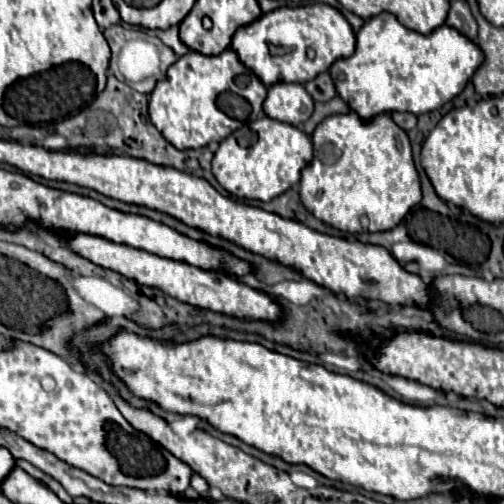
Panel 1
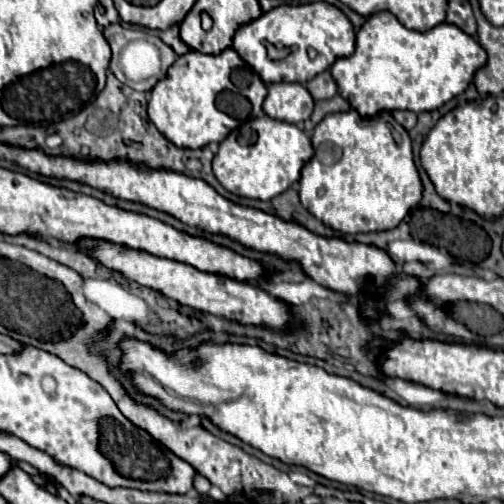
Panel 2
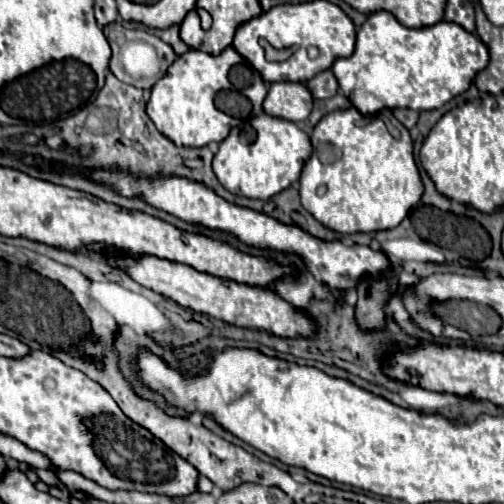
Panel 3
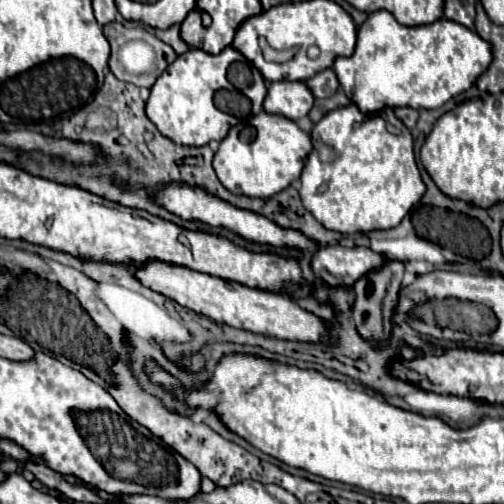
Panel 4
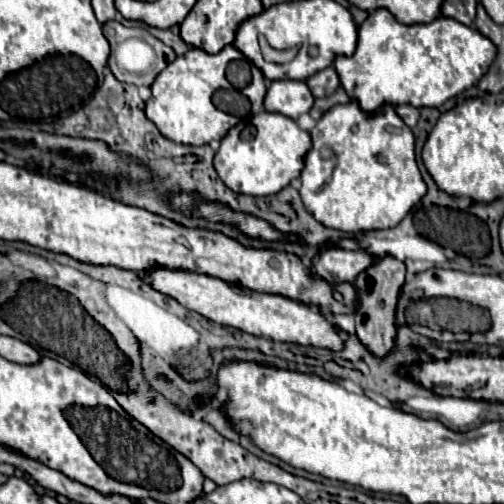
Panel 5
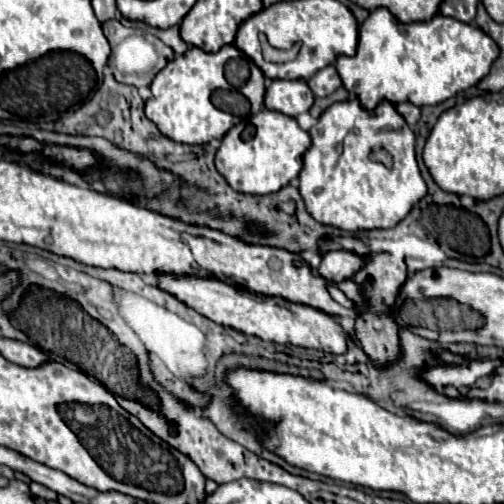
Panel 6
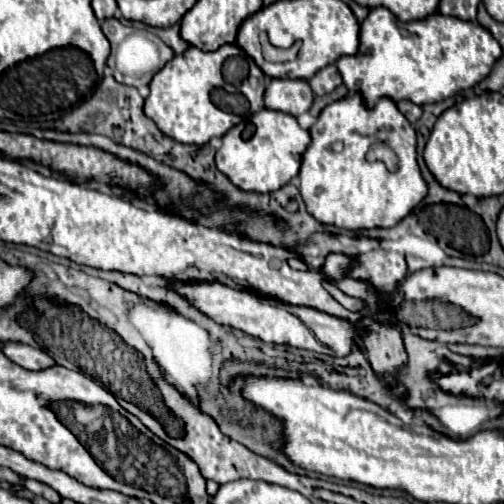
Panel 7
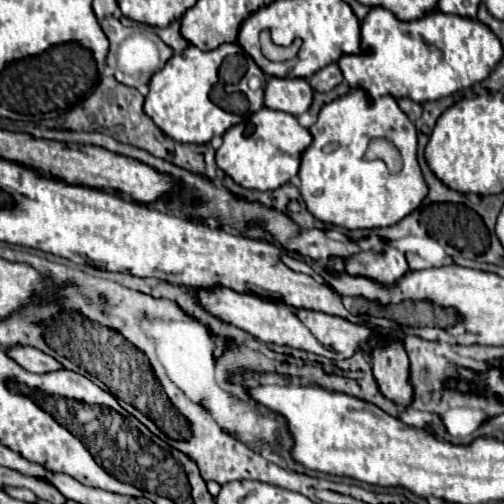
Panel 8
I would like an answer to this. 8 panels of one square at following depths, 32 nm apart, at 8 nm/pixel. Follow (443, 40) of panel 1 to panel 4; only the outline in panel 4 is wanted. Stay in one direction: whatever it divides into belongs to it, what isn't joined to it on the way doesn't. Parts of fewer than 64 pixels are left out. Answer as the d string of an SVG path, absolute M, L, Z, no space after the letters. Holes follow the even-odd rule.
M378 10L368 14L358 30L356 50L348 58L334 62L334 72L344 94L362 114L374 114L382 108L440 108L450 98L466 92L492 60L492 48L476 32L452 20L436 20L428 26L402 26L396 18Z

